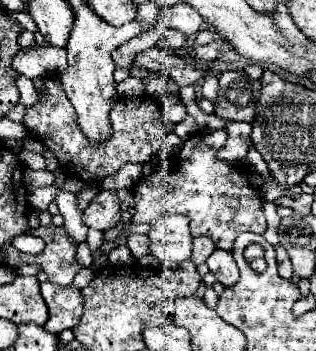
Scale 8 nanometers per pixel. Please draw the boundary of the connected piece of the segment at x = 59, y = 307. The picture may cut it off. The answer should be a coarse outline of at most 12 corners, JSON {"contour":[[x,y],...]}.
{"contour":[[46,281],[40,291],[50,312],[50,334],[74,328],[84,302],[74,284]]}

